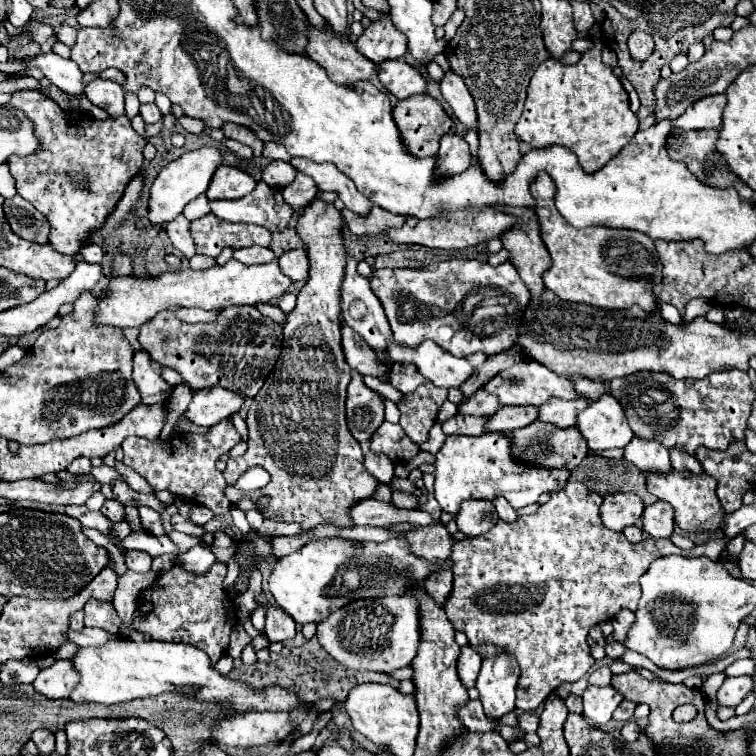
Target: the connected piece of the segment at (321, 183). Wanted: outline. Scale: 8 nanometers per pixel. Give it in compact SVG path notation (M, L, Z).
M292 158L290 164L296 170L300 170L300 172L308 174L310 178L314 178L318 190L334 190L334 192L338 192L338 198L346 204L348 210L356 212L358 216L366 216L370 212L372 202L368 202L368 198L364 198L356 190L354 182L346 174L342 174L336 166L332 166L328 162L318 164L318 162L304 160L304 158Z

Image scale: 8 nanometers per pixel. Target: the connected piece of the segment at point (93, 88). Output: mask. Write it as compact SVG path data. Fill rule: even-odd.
M96 78L90 84L86 84L86 96L88 100L106 110L110 116L122 116L124 114L124 90L120 84L104 78Z

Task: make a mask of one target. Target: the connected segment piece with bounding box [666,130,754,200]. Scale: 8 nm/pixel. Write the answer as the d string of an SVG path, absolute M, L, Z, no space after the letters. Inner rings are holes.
M672 130L670 136L668 136L668 142L666 142L666 150L668 150L668 156L672 160L676 160L676 162L682 162L684 160L686 168L696 178L700 178L700 182L710 184L710 186L716 186L716 188L730 188L730 186L734 186L742 198L754 200L754 192L744 182L740 182L740 178L734 176L728 170L728 166L724 164L724 158L720 154L716 154L716 150L714 150L716 140L718 140L718 130L692 130L692 132Z

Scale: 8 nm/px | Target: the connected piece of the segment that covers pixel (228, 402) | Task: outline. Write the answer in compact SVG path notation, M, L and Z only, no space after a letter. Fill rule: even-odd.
M218 386L210 390L206 388L206 390L194 392L192 402L184 412L184 416L198 426L214 426L216 422L236 414L244 402L246 402L244 396L234 394L230 390L224 390Z

